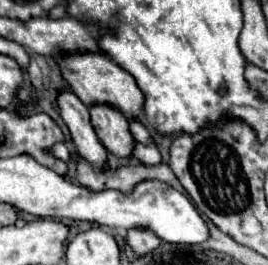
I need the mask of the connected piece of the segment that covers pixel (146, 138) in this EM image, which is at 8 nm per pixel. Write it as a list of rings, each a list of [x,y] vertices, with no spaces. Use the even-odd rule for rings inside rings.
[[[129,117],[129,127],[131,127],[131,133],[133,133],[133,137],[135,137],[139,143],[143,143],[143,145],[149,145],[149,147],[155,147],[153,135],[147,131],[147,127],[145,127],[143,123],[137,123],[137,121],[133,121],[133,119]]]

